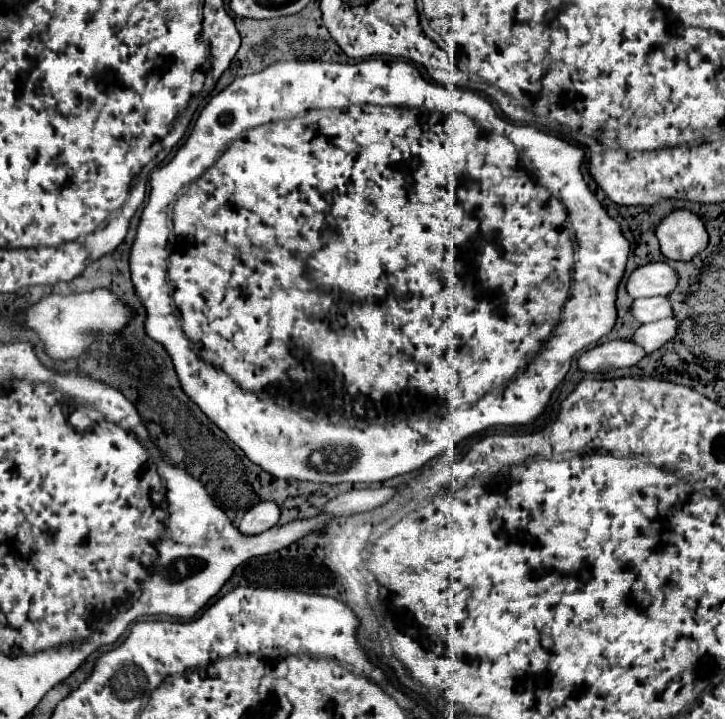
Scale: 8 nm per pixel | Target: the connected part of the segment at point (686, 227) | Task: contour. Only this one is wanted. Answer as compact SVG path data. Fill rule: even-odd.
M673 209L657 225L655 235L661 245L661 253L667 259L689 261L693 255L705 249L707 231L701 219L687 209Z

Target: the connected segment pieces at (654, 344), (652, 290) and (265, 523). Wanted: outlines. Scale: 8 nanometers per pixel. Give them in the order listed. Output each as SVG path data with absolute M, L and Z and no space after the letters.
M665 317L661 321L641 325L633 335L633 343L641 345L647 353L651 353L677 335L677 325L679 323L673 317Z
M647 263L637 267L627 279L627 293L633 299L669 295L677 283L675 271L667 263Z
M261 501L245 513L245 517L241 519L239 529L245 535L257 535L257 533L263 533L263 531L275 527L279 517L281 517L281 511L279 511L277 503Z

